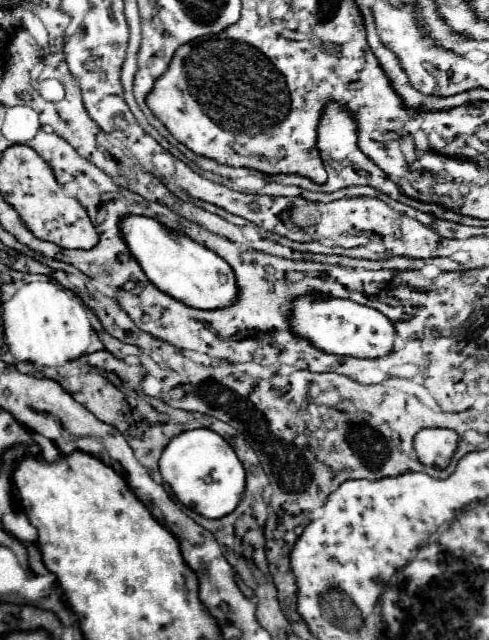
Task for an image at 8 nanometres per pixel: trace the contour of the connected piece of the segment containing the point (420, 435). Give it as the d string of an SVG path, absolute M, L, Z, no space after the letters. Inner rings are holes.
M423 428L415 434L413 448L425 466L445 468L457 448L459 436L447 428Z

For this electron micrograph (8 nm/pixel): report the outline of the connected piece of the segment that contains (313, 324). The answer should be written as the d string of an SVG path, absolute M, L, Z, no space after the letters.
M319 292L295 296L291 300L289 332L307 340L321 352L355 358L379 358L381 354L389 354L395 342L393 322L389 322L381 312L345 298L323 298Z

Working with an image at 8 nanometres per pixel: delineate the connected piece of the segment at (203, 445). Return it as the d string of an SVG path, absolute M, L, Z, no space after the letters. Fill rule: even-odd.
M189 430L169 442L159 460L159 472L181 504L205 518L231 514L245 490L245 470L225 438L213 430Z

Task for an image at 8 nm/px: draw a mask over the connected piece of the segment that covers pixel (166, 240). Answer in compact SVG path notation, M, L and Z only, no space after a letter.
M129 214L119 222L121 236L129 252L145 272L145 276L165 294L201 310L229 306L237 298L237 284L231 266L209 248L193 242L189 236L165 228L159 220L139 214Z

